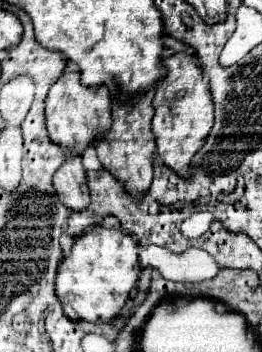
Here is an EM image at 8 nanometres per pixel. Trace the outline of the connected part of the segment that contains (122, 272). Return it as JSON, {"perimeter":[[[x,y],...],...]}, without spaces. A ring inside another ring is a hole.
{"perimeter":[[[92,227],[74,241],[70,255],[62,259],[56,277],[56,295],[62,303],[72,305],[82,321],[112,323],[126,305],[140,273],[138,245],[130,235],[120,229]]]}

